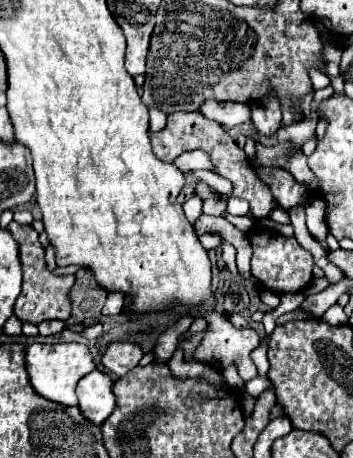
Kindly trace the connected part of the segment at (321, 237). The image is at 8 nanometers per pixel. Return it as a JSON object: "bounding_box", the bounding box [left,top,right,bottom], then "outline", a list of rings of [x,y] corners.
{"bounding_box":[305,197,329,251],"outline":[[[309,197],[305,203],[305,213],[307,213],[307,229],[311,231],[311,235],[323,245],[325,251],[329,251],[327,243],[325,243],[325,235],[327,235],[327,225],[325,225],[325,201],[321,201],[319,197]]]}

